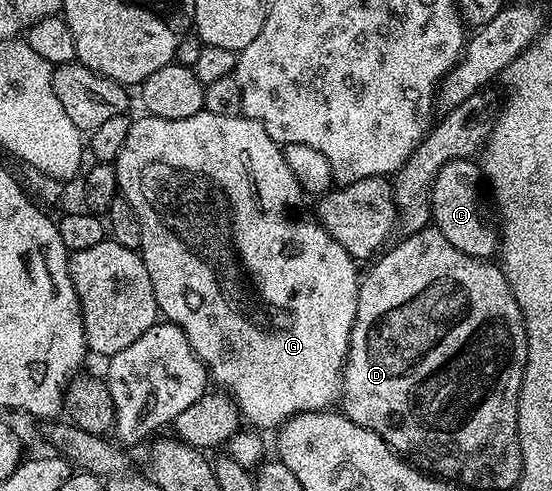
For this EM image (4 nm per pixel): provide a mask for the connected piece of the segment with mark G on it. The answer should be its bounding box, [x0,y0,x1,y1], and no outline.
[113,111,361,429]

